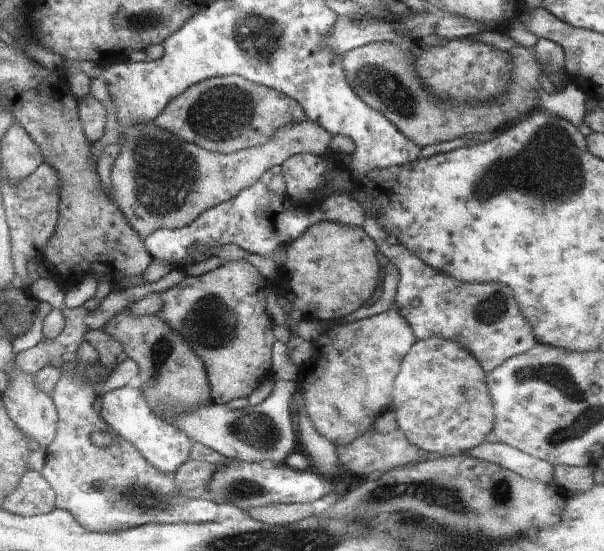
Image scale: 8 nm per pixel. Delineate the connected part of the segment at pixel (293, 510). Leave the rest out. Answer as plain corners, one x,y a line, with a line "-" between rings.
330,493
326,499
307,504
271,504
270,506
257,506
246,510
250,517
265,524
285,526
299,522
300,520
316,516
329,508
334,503
334,493

